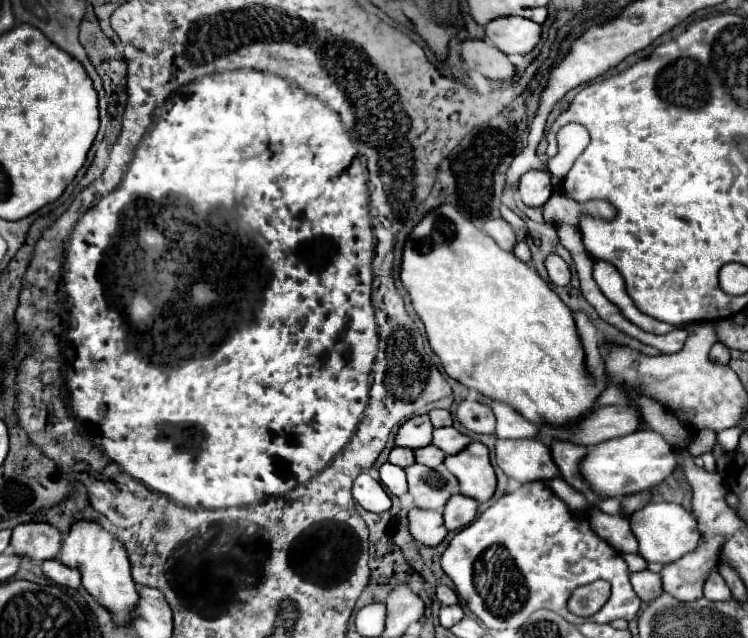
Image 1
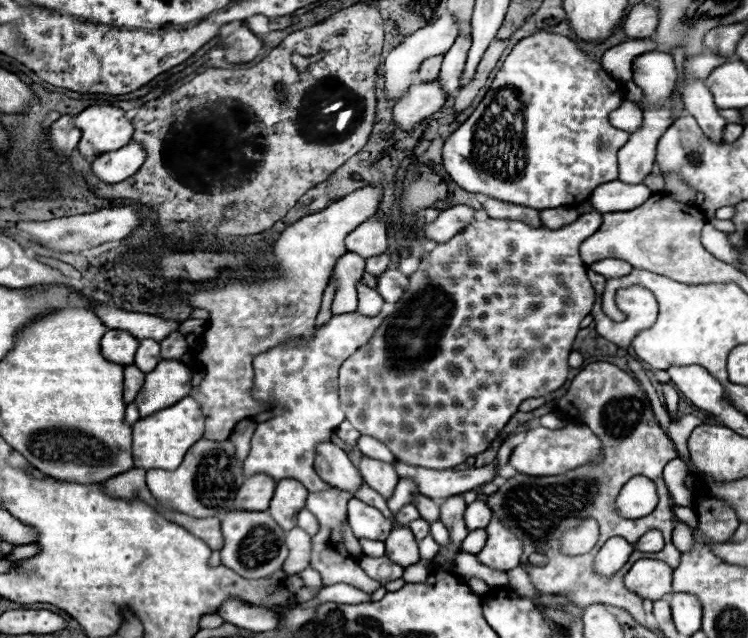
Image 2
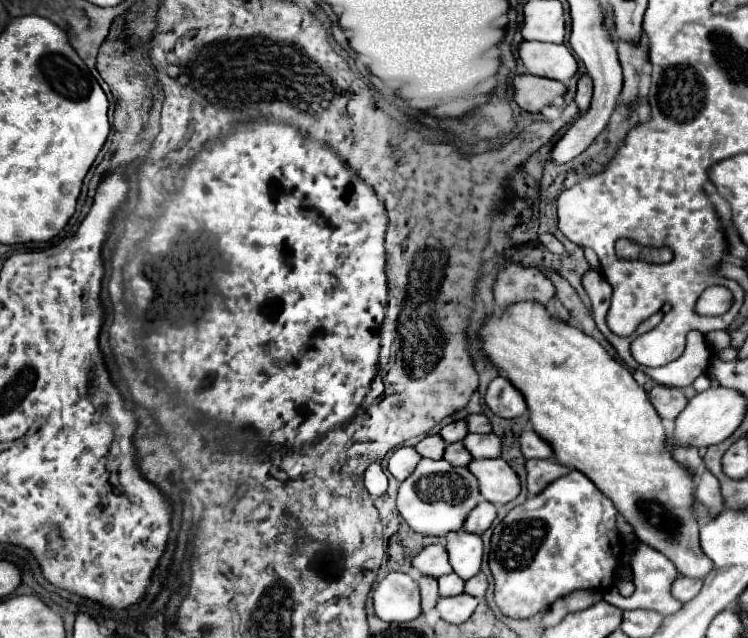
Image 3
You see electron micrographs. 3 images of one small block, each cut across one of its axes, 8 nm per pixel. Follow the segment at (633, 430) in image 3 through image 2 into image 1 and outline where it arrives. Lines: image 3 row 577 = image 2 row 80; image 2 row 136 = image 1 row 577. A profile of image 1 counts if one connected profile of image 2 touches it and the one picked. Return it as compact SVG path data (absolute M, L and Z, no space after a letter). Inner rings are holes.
M712 572L704 584L704 596L708 600L714 600L714 602L724 602L724 600L730 600L732 594L730 594L730 588L726 586L724 578L718 574L718 572Z

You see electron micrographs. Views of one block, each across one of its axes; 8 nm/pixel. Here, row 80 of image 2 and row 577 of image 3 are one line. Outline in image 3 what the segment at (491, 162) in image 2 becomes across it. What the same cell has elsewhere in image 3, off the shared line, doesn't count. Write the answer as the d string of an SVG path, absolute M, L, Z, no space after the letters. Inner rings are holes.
M572 470L570 474L554 480L544 492L528 498L524 504L512 508L506 518L494 528L492 546L488 554L488 566L494 576L494 600L500 612L508 618L530 618L556 598L576 590L608 590L616 584L616 570L622 556L622 538L616 530L616 514L612 500L608 500L582 472Z

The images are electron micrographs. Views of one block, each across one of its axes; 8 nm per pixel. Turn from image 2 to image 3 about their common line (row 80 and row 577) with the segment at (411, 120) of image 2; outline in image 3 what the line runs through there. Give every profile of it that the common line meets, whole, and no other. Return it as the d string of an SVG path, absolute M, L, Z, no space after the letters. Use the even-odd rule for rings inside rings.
M442 544L424 548L412 560L412 568L416 568L422 576L432 576L432 578L440 578L440 576L452 572L452 566L448 562L448 552Z

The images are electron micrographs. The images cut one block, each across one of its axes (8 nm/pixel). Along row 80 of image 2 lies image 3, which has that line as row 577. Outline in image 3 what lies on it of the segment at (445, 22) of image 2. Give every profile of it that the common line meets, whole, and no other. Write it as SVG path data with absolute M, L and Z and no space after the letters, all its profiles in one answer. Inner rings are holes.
M390 572L374 588L372 602L384 622L408 622L420 616L420 588L410 574Z

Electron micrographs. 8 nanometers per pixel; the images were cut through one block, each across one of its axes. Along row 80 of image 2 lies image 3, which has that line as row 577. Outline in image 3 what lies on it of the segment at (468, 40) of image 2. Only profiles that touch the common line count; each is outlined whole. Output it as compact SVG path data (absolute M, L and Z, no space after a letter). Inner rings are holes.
M446 574L438 578L438 586L440 586L440 596L456 596L464 592L464 580L460 576Z

